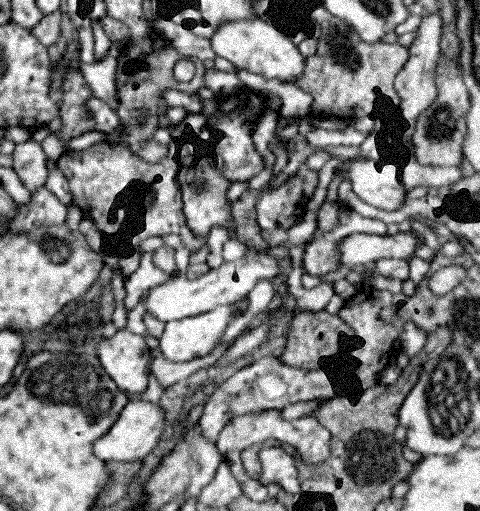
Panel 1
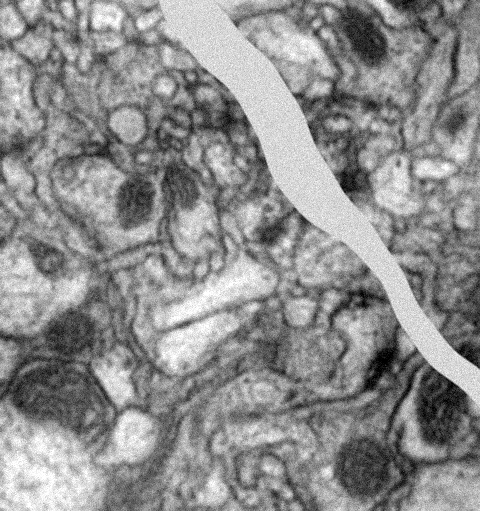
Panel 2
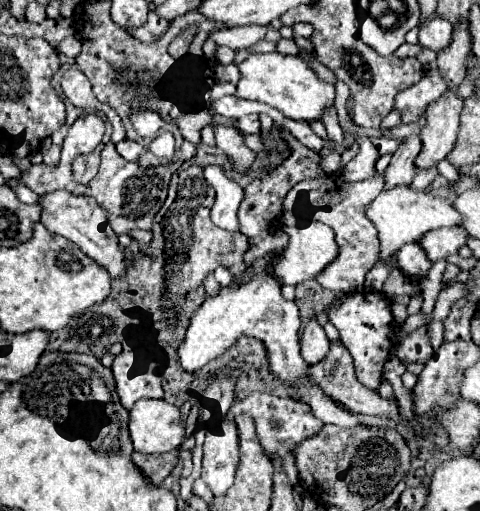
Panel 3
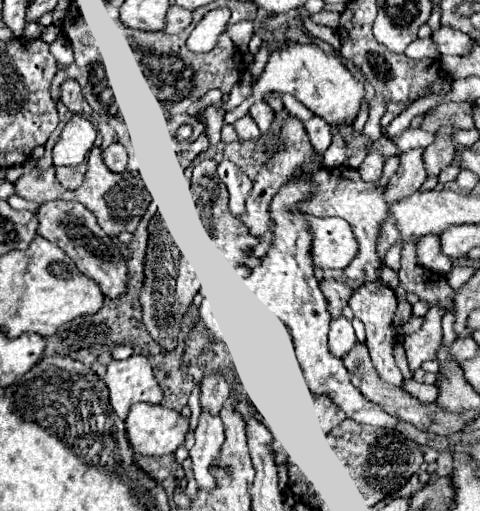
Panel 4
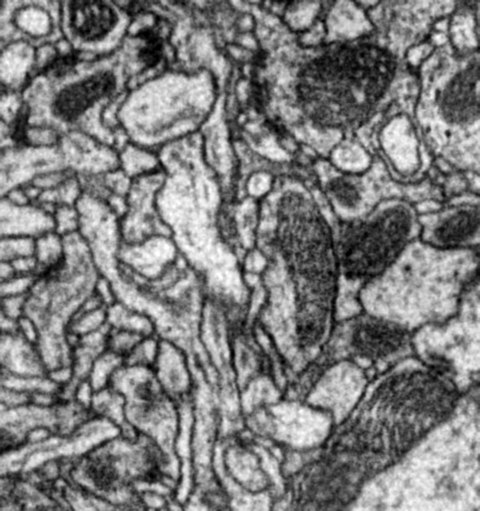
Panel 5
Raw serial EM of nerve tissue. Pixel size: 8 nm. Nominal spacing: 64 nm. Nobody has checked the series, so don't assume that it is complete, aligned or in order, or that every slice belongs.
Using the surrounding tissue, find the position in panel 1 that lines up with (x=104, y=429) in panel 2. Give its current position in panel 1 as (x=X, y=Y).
(x=115, y=421)

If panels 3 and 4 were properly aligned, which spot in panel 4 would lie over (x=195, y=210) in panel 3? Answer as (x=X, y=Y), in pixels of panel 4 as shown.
(x=209, y=203)

